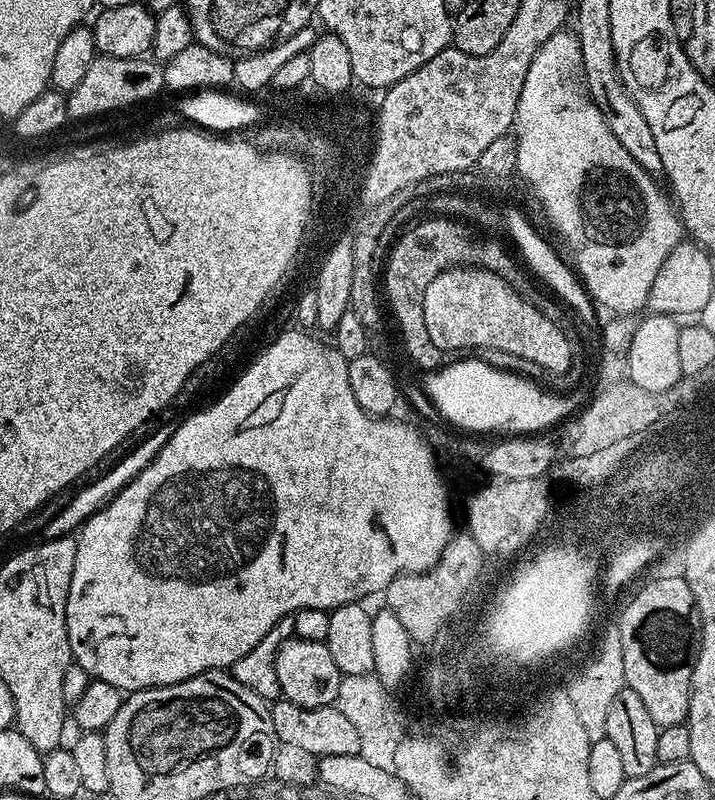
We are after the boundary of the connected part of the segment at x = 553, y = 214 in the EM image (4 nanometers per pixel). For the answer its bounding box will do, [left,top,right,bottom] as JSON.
[514,30,678,314]

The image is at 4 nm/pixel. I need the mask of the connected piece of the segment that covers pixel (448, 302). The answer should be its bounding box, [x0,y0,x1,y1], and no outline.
[422,266,574,374]

